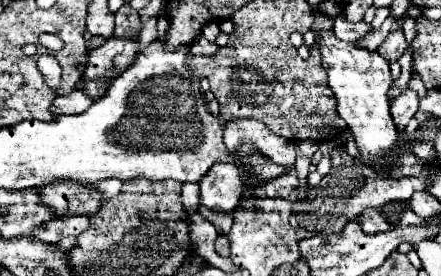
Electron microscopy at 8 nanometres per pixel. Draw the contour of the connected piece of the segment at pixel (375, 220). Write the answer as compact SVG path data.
M367 208L359 215L362 230L367 234L385 232L391 225L381 216L379 208Z

